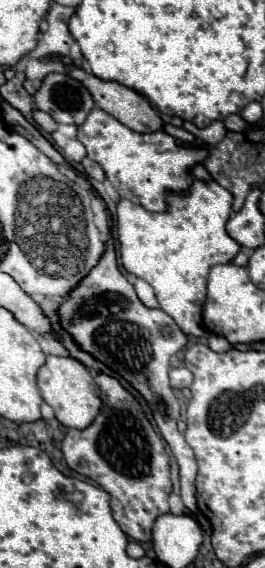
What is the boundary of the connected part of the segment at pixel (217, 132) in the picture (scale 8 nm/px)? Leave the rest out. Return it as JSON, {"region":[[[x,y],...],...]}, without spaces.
{"region":[[[185,121],[185,123],[183,123],[183,129],[187,129],[189,133],[193,133],[197,139],[201,139],[201,141],[207,143],[207,145],[219,143],[219,141],[225,137],[225,133],[227,133],[227,129],[225,129],[225,125],[223,125],[221,121],[213,121],[209,127],[203,127],[203,129],[199,129],[199,127],[195,127],[193,123]]]}

